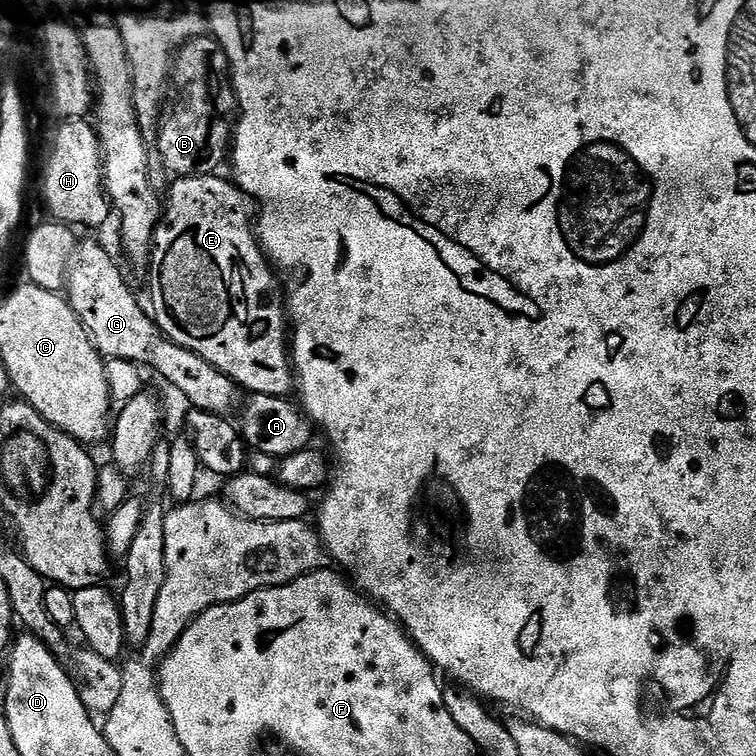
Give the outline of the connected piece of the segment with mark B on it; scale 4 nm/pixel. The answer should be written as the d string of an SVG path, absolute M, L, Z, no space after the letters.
M215 39L190 40L174 58L174 88L180 91L180 101L172 108L172 113L163 117L154 141L154 148L160 151L160 160L173 177L182 176L210 176L225 167L230 156L230 149L234 143L234 125L238 115L236 107L236 91L232 89L232 78L226 54L220 49Z

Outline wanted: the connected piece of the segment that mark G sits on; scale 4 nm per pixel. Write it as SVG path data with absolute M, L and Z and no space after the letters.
M81 243L74 260L74 267L66 280L66 299L83 322L101 357L130 360L137 366L149 364L170 387L177 388L197 412L227 417L232 414L228 412L237 411L242 400L241 389L229 376L210 366L210 362L178 346L161 332L145 305L143 308L136 301L135 294L124 285L119 266L112 261L111 254L102 245Z

